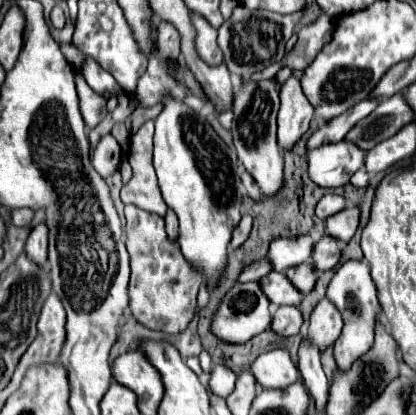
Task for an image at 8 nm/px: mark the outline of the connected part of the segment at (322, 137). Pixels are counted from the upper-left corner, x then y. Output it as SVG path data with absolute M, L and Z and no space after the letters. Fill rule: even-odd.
M366 98L364 102L360 102L360 106L354 106L352 110L348 110L348 114L342 114L340 118L334 118L332 122L328 122L328 126L318 128L310 136L308 148L312 150L312 148L324 146L324 144L340 142L352 130L352 126L356 126L356 122L360 122L362 118L372 114L372 110L376 110L376 106L378 106L376 98Z

